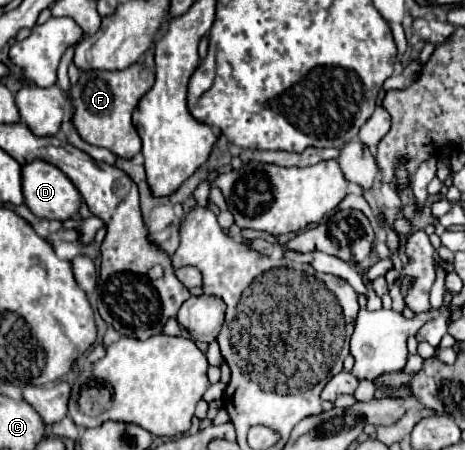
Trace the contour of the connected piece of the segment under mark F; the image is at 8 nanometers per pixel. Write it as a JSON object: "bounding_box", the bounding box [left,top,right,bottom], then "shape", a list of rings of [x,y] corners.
{"bounding_box":[70,63,154,159],"shape":[[[134,63],[122,71],[82,71],[78,83],[70,87],[74,129],[86,143],[106,147],[120,159],[132,159],[140,151],[140,137],[132,125],[132,111],[142,95],[152,89],[152,85],[154,71],[140,63]]]}

